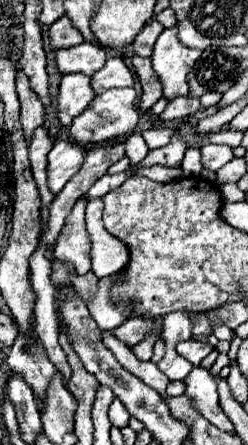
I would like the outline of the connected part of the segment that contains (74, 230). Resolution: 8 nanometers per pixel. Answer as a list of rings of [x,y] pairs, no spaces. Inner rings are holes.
[[[81,198],[65,218],[63,230],[55,244],[55,258],[69,262],[75,270],[89,270],[89,238],[85,232],[85,198]]]

